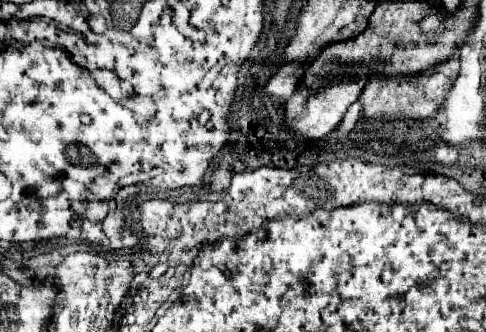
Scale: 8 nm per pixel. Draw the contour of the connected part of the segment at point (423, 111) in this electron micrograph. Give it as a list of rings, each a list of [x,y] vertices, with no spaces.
[[[456,53],[454,57],[450,57],[450,61],[442,61],[442,65],[436,65],[434,69],[426,69],[426,73],[416,73],[414,77],[402,77],[402,81],[398,81],[398,77],[372,77],[360,95],[362,113],[366,117],[374,117],[374,115],[384,115],[384,117],[404,115],[410,119],[430,117],[444,103],[448,89],[454,85],[458,77],[458,69],[460,69],[460,61]]]

